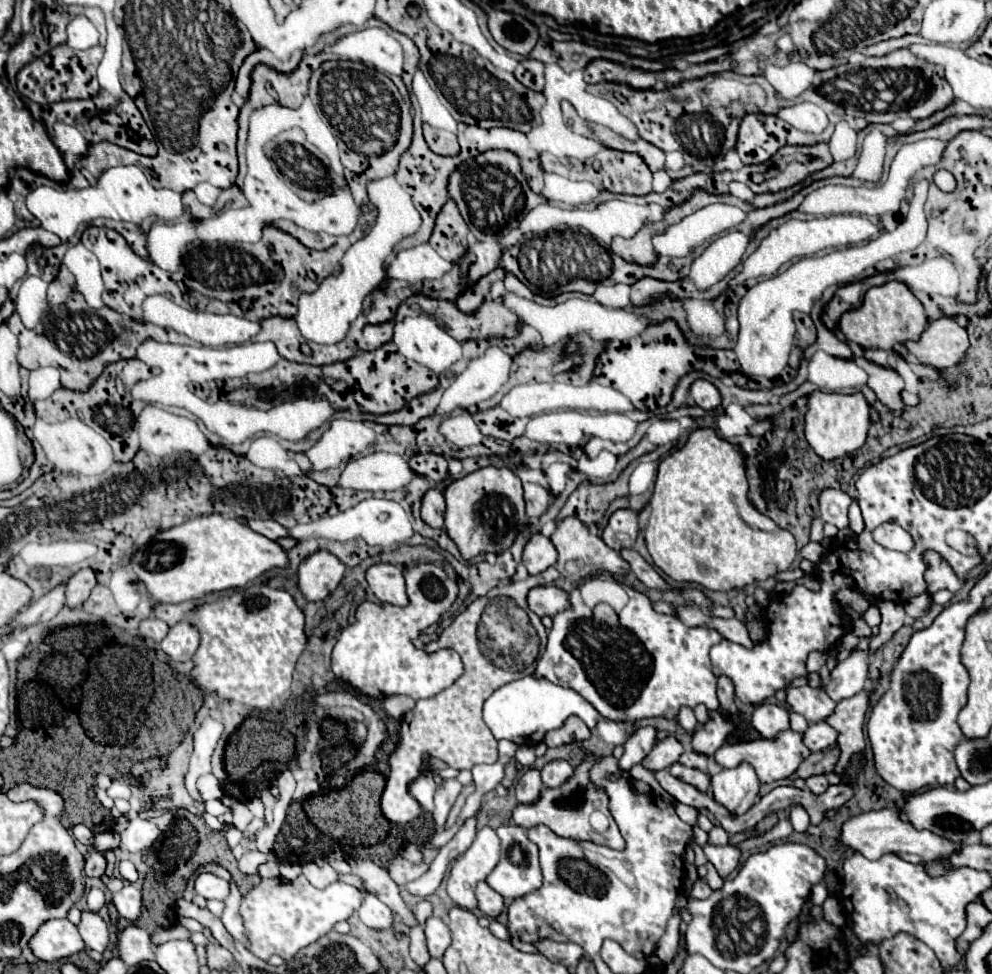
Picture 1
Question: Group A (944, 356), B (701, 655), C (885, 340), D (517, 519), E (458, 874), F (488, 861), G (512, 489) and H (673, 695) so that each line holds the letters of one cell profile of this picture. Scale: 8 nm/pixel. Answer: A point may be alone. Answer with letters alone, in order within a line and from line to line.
A
B H
C
D G
E F

